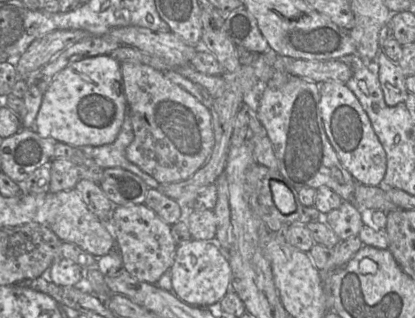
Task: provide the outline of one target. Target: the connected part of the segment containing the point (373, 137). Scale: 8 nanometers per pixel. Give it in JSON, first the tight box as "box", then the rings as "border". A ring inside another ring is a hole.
{"box":[319,82,386,186],"border":[[[324,82],[320,84],[319,107],[326,136],[343,167],[357,183],[381,186],[386,173],[386,153],[354,93],[345,84]]]}

